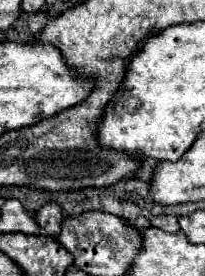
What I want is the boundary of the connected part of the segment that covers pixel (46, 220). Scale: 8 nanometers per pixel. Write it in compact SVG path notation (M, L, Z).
M47 203L43 205L37 213L35 213L35 221L37 225L41 227L41 231L45 235L51 235L55 237L61 229L61 221L63 221L63 213L61 213L61 207L57 203Z

